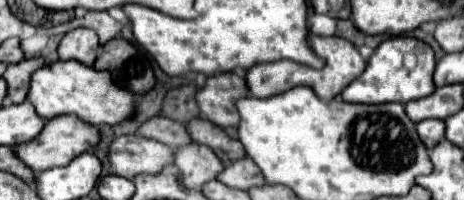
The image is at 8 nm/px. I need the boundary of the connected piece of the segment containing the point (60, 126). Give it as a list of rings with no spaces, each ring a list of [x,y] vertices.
[[[58,116],[58,118],[46,120],[46,126],[44,126],[44,130],[40,132],[40,136],[36,140],[16,146],[16,154],[20,156],[20,160],[28,168],[32,168],[38,174],[38,172],[50,170],[54,166],[70,164],[72,158],[92,150],[98,142],[100,142],[100,130],[96,126],[84,122],[84,120],[76,118],[76,116]]]

